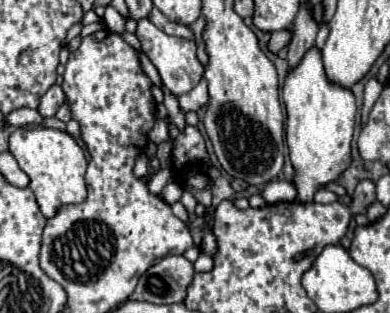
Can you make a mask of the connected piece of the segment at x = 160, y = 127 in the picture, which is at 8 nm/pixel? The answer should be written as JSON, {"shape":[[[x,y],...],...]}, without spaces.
{"shape":[[[158,119],[148,135],[149,141],[159,145],[160,143],[167,141],[168,137],[169,135],[167,122],[162,119]]]}

